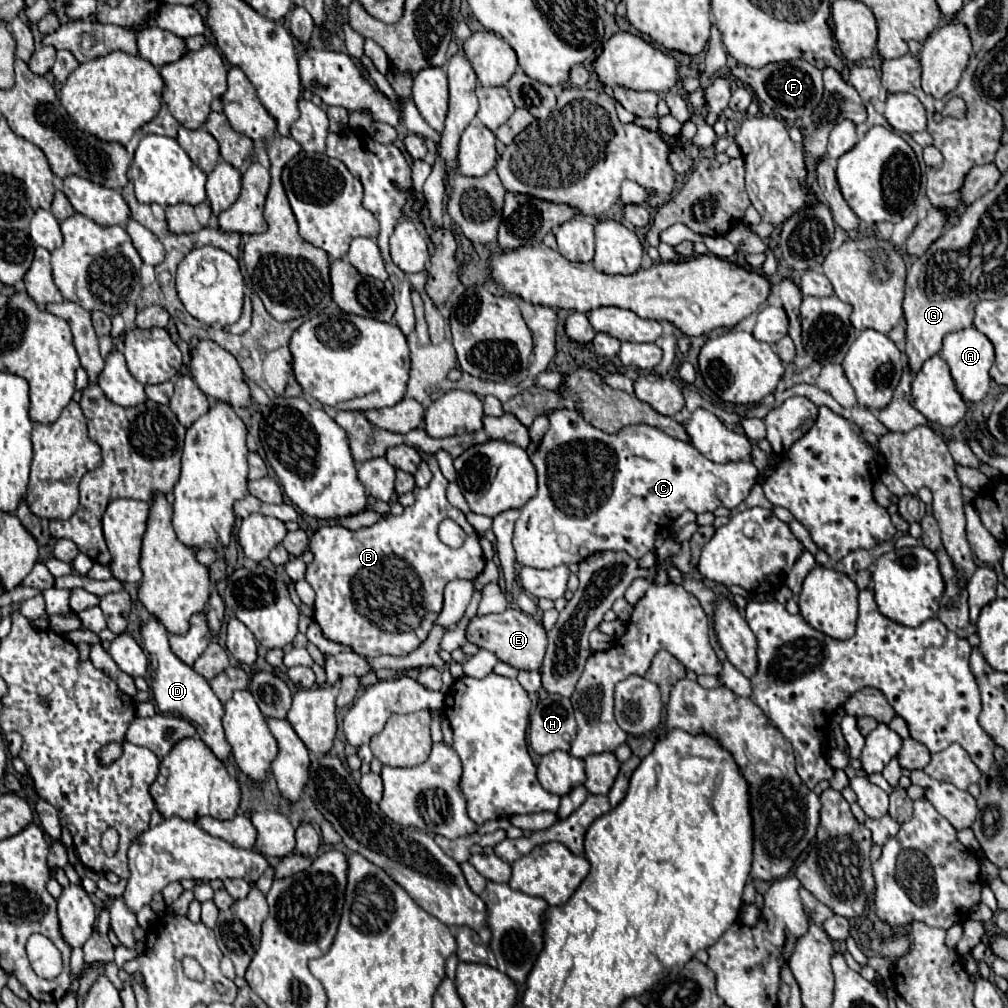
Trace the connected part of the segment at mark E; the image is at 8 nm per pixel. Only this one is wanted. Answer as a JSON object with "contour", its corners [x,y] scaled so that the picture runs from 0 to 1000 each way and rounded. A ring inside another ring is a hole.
{"contour":[[[503,603],[497,609],[483,609],[483,611],[471,609],[461,623],[461,633],[473,643],[489,647],[497,657],[511,661],[513,665],[535,665],[543,639],[543,629],[539,621],[531,617],[527,611],[523,611],[521,607],[509,603]]]}

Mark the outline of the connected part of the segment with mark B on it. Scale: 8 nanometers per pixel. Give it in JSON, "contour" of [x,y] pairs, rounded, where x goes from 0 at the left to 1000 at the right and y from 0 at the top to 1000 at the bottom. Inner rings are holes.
{"contour":[[[432,452],[424,456],[430,476],[424,484],[412,484],[412,500],[402,504],[398,512],[386,512],[382,516],[376,516],[374,520],[366,524],[346,526],[338,520],[332,522],[320,522],[311,528],[307,546],[311,548],[311,558],[305,560],[303,575],[313,585],[313,605],[311,613],[316,615],[318,627],[324,635],[330,635],[338,641],[344,641],[352,645],[354,649],[360,649],[364,653],[372,653],[378,649],[392,649],[392,651],[404,651],[410,647],[424,631],[424,625],[430,621],[430,615],[439,599],[439,583],[443,577],[451,573],[459,575],[471,575],[479,563],[481,563],[481,552],[477,548],[477,542],[473,538],[473,528],[469,522],[461,516],[461,510],[451,504],[443,496],[443,474],[438,470],[436,460]],[[439,514],[451,516],[463,530],[457,544],[445,544],[434,534],[434,522]]]}

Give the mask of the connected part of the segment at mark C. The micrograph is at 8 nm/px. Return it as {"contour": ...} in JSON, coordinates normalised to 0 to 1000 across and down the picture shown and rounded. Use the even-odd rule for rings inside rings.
{"contour":[[[555,405],[545,413],[545,427],[539,433],[527,458],[533,466],[535,486],[529,496],[517,504],[517,512],[511,520],[509,544],[513,558],[527,563],[545,565],[557,560],[568,560],[580,556],[580,552],[592,546],[622,546],[626,552],[636,554],[648,546],[650,530],[668,520],[680,506],[689,510],[707,508],[713,502],[729,504],[741,492],[745,482],[751,478],[751,464],[745,458],[709,460],[701,456],[691,444],[648,423],[624,423],[614,431],[600,431],[588,425],[574,407]]]}

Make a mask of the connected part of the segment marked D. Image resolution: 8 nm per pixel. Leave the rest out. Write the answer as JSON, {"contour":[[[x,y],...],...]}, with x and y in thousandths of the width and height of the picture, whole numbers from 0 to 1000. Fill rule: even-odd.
{"contour":[[[146,613],[140,621],[140,631],[142,631],[142,643],[148,647],[150,653],[150,683],[152,683],[152,690],[156,696],[156,702],[162,708],[178,708],[180,712],[184,712],[186,716],[189,716],[195,722],[197,732],[209,742],[209,746],[217,752],[217,754],[225,754],[229,748],[229,742],[223,734],[223,726],[219,720],[219,712],[223,708],[221,698],[217,696],[217,692],[213,690],[213,687],[209,685],[207,677],[201,671],[195,671],[195,667],[191,667],[189,661],[182,659],[168,643],[168,629],[162,623],[162,619],[156,613]]]}

